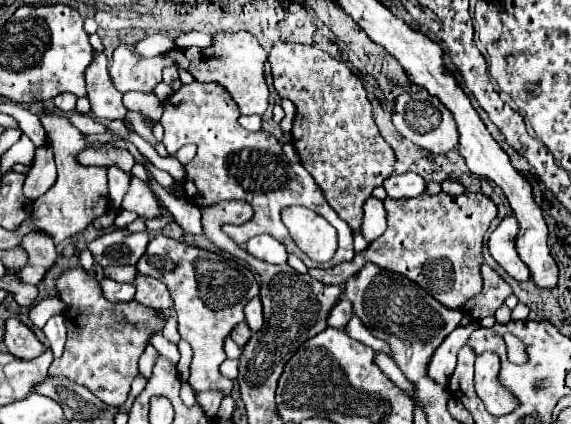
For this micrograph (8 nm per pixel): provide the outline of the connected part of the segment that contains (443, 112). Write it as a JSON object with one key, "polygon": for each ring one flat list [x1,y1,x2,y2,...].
{"polygon":[[426,91,398,95,396,101,394,101,392,123,394,123,394,127,398,129,398,133,402,137,410,139,412,143,416,143,418,147,422,147,422,149,426,149,430,153,448,153,452,149,460,147,458,129,456,129,452,113,436,97,428,95]]}

